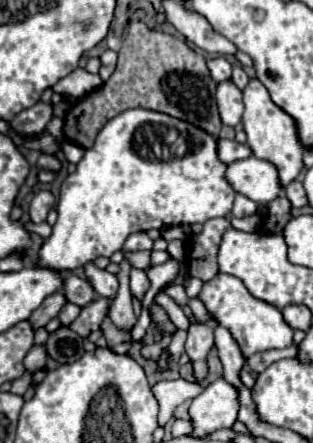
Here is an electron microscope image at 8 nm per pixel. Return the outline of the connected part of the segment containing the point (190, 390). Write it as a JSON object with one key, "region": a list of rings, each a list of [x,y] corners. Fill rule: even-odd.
{"region":[[[162,380],[158,382],[152,392],[156,400],[160,402],[160,412],[158,412],[158,424],[166,426],[168,420],[174,414],[174,408],[184,402],[186,398],[196,398],[204,386],[200,382],[186,382],[186,380]]]}

